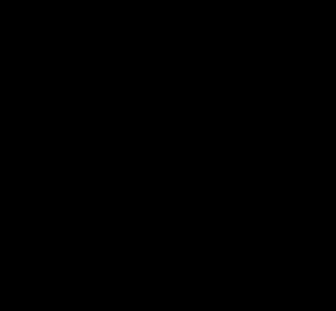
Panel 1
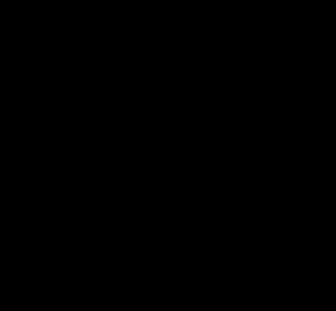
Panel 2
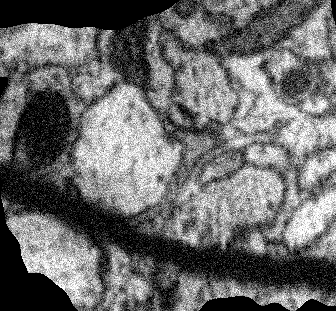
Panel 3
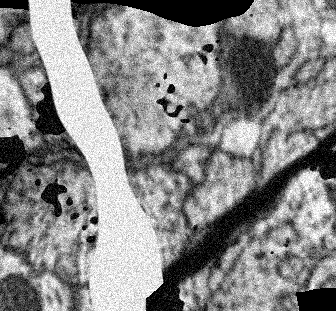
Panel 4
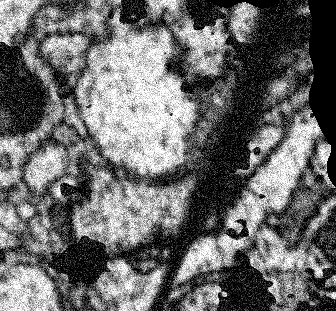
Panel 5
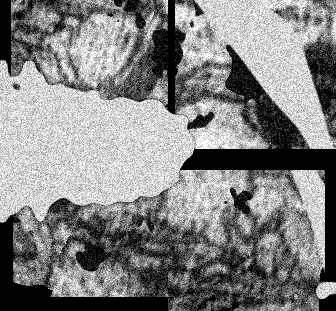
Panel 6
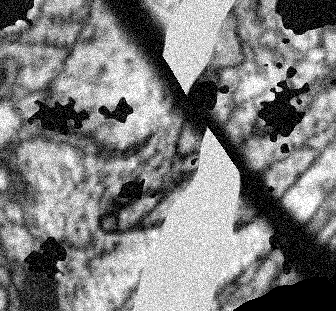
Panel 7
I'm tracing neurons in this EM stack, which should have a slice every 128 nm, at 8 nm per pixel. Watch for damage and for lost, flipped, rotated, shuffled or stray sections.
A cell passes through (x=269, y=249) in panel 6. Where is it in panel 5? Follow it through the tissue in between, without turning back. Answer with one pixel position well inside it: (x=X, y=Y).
(x=51, y=163)

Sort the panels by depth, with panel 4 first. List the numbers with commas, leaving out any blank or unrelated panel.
4, 7, 5, 3, 6

